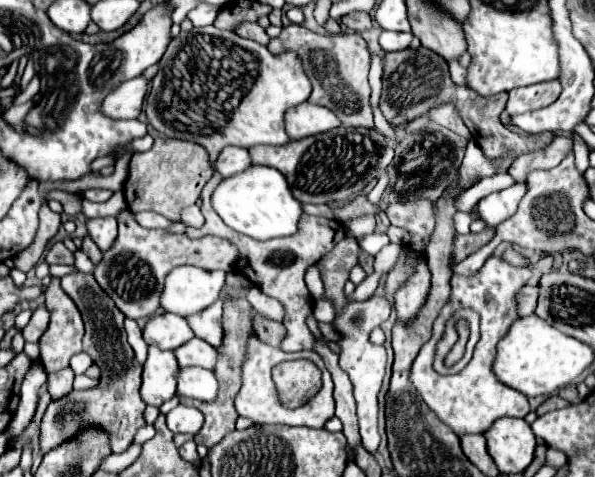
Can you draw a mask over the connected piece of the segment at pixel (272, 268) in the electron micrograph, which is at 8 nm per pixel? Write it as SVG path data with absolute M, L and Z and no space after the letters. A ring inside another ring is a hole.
M215 170L213 180L209 180L205 184L203 194L201 194L201 200L203 200L201 210L203 210L203 216L205 216L205 224L201 228L197 228L197 230L187 228L185 234L191 236L191 238L199 238L203 234L213 234L213 236L221 236L221 238L233 242L237 246L237 250L239 250L239 254L237 254L237 270L243 272L253 284L257 284L267 296L277 298L285 306L283 324L287 328L287 336L285 336L285 340L281 344L281 350L285 350L285 352L313 350L315 348L315 336L311 334L311 330L307 328L307 322L305 322L313 314L313 298L311 298L303 278L305 278L307 268L311 264L315 264L325 252L329 252L335 246L335 232L337 232L339 224L333 224L327 218L307 216L305 214L305 218L301 218L301 230L297 234L293 234L289 238L271 238L271 240L265 240L265 242L253 240L249 236L237 234L229 226L225 226L225 222L213 210L211 194L219 186L221 180L223 180L223 176Z

